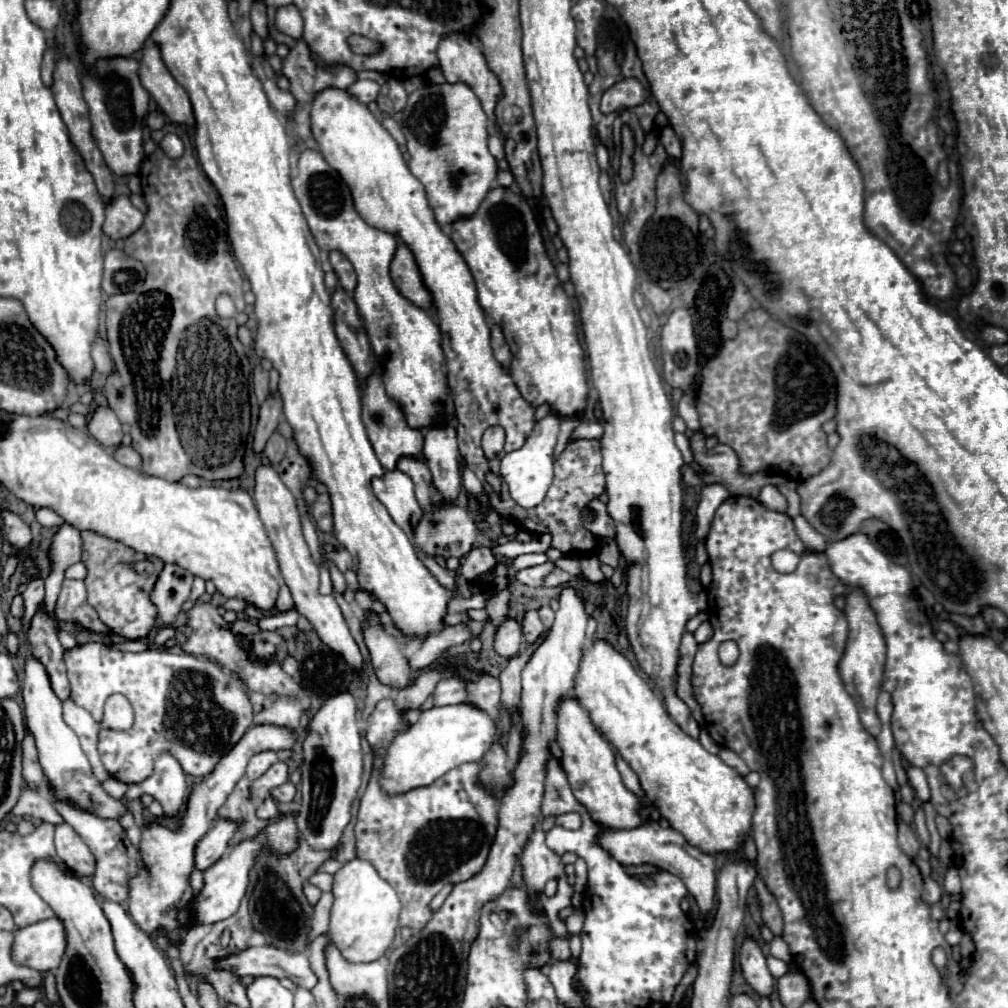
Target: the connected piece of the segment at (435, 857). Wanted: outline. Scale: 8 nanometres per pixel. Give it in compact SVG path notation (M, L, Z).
M392 699L380 701L366 719L366 739L376 759L368 789L360 799L354 833L356 855L374 863L380 877L396 889L402 903L400 925L420 931L432 915L428 909L430 899L446 883L456 885L482 871L498 827L498 803L478 785L480 763L464 763L428 787L412 789L398 797L386 797L380 791L376 773L382 767L388 743L404 729L402 713L396 711Z

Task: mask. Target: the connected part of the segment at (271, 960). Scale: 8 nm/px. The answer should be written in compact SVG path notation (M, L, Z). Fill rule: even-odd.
M250 947L242 953L230 955L228 959L222 959L218 965L242 977L288 977L304 989L312 989L318 983L316 973L312 971L304 953L292 955L288 951L276 951L276 947Z

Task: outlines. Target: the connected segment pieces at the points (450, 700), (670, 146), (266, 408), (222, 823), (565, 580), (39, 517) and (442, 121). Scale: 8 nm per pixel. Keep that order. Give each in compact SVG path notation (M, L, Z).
M444 677L444 679L440 679L440 683L436 685L432 697L434 697L434 705L436 705L436 707L464 703L464 701L466 701L464 681L462 681L462 679L456 679L456 677Z
M672 127L662 129L662 133L660 133L660 145L666 149L666 153L668 153L674 161L680 159L680 151L682 151L682 147L680 147L680 139L678 139L676 133L672 131Z
M274 393L260 407L260 419L258 419L256 433L254 433L254 443L252 443L254 453L264 451L264 445L266 445L268 437L274 433L280 417L282 417L282 401L280 401L280 395Z
M220 819L214 823L214 827L200 839L196 845L196 869L208 869L212 863L216 863L230 847L230 841L234 839L236 831L240 829L240 821L234 819Z
M555 567L553 571L545 578L544 586L545 587L556 587L564 584L568 584L576 579L576 576L573 576L558 567Z
M38 509L36 511L36 521L42 525L42 527L54 527L54 525L62 525L62 519L52 511L52 509Z
M464 83L426 85L412 95L402 111L402 131L410 153L408 167L426 189L428 203L440 225L472 217L496 185L496 159L486 145L488 119L472 89Z

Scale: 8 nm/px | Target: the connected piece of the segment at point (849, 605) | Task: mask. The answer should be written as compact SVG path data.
M850 591L846 595L846 619L850 625L850 635L848 635L848 643L844 649L844 655L840 659L838 671L842 681L846 683L846 687L852 689L854 697L856 697L856 707L860 713L860 721L864 725L864 729L872 735L878 737L880 733L880 719L876 715L876 699L880 693L880 683L882 683L882 673L884 673L884 661L886 661L886 645L884 645L884 637L882 631L876 623L874 611L870 609L866 597L862 591Z

